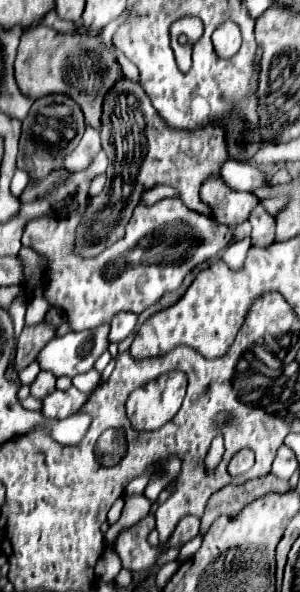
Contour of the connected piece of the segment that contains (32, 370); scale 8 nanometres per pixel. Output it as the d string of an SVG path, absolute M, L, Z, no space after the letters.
M32 362L28 368L24 368L18 376L20 376L20 382L22 382L22 386L30 386L34 380L36 380L36 376L38 376L38 372L40 372L40 366L38 366L38 362Z

